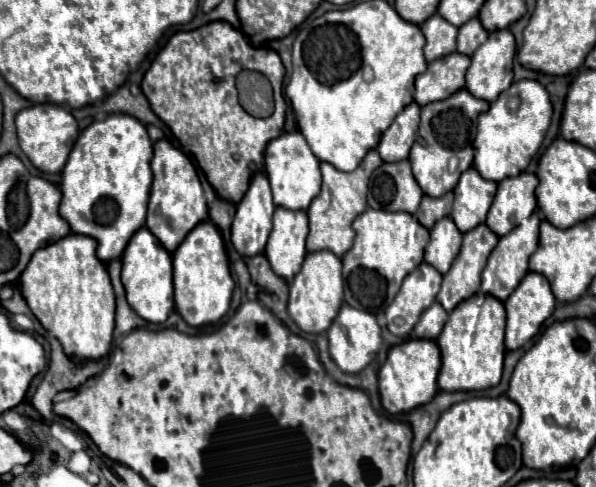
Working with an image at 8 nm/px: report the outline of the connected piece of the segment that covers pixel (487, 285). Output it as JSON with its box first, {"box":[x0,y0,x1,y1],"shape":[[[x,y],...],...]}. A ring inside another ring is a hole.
{"box":[480,214,540,302],"shape":[[[532,214],[528,220],[524,220],[520,226],[516,226],[516,230],[512,230],[510,234],[500,238],[498,246],[492,250],[488,264],[482,272],[482,288],[480,290],[484,294],[492,294],[494,298],[504,302],[512,294],[512,290],[520,284],[520,280],[528,272],[528,258],[538,248],[538,226],[540,226],[540,218],[536,214]]]}

